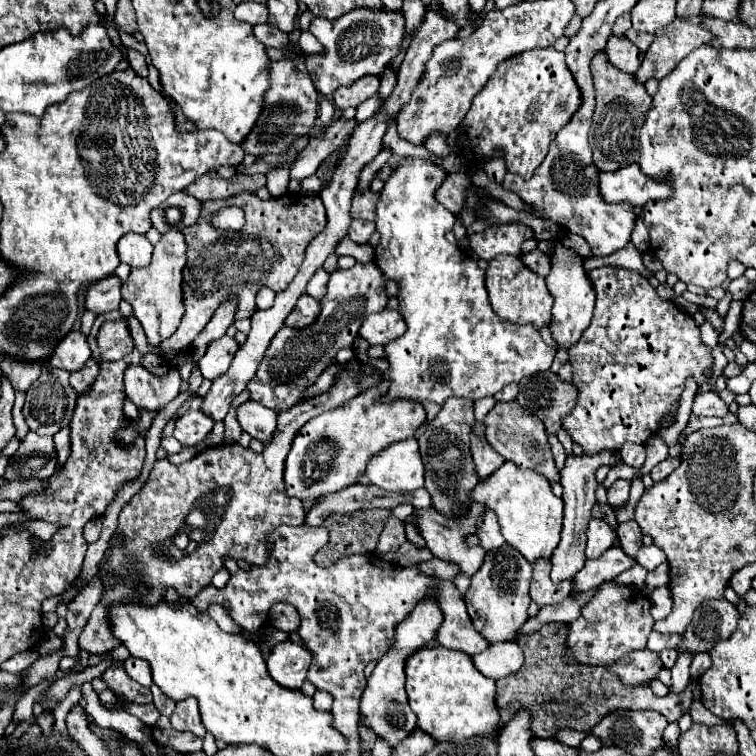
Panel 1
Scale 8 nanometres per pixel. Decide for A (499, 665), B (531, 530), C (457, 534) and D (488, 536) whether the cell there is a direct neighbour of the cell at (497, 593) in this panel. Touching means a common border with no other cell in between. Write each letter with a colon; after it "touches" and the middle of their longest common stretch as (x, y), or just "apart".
A: touches (502, 641)
B: touches (519, 552)
C: touches (481, 564)
D: touches (496, 548)

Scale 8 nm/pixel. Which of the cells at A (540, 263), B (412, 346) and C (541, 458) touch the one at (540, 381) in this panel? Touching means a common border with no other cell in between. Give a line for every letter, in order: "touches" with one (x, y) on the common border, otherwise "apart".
A: apart
B: touches (533, 374)
C: touches (533, 414)

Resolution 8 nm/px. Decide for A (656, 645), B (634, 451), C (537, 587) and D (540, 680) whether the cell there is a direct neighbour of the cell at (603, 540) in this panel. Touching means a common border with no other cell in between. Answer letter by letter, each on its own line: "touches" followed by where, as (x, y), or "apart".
A: apart
B: apart
C: apart
D: apart

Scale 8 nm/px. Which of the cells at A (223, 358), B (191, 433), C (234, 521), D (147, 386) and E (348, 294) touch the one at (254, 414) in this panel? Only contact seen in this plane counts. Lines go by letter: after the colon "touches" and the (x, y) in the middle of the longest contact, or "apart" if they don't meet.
A: apart
B: apart
C: touches (274, 432)
D: apart
E: touches (264, 406)

